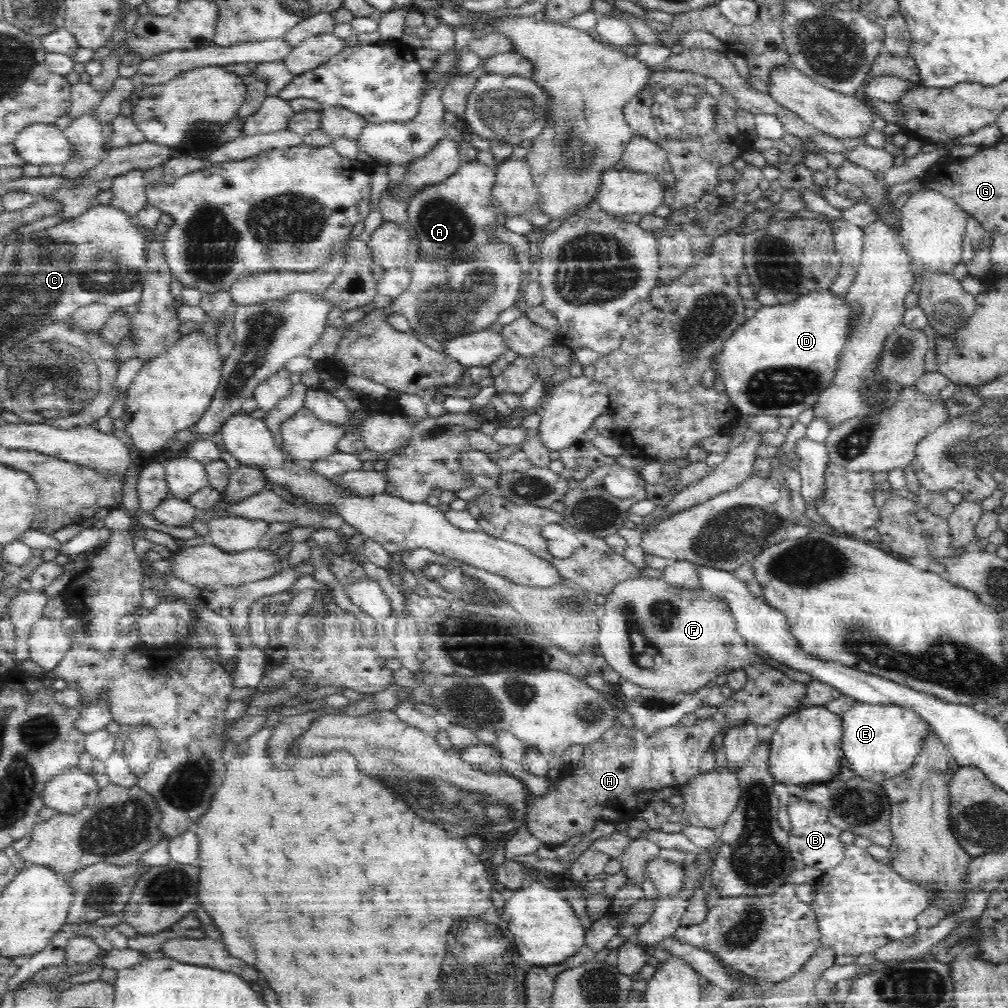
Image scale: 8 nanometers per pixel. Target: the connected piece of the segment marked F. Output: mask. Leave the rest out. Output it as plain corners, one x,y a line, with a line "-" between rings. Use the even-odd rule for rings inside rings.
642,576
618,583
605,597
606,614
599,621
599,633
597,634
598,652
604,656
606,662
620,674
622,679
639,684
641,687
656,690
672,689
678,692
691,693
702,688
702,686
707,686
710,680
716,679
720,674
732,673
734,670
743,669
748,664
764,660
763,655
751,652
746,641
740,636
728,603
724,599
708,593
702,587
688,590
682,587
674,587
664,581
663,578
655,579
-
628,622
632,622
634,630
642,634
642,636
632,636
632,648
636,648
637,655
645,651
644,638
646,638
650,646
654,646
656,650
662,650
660,654
670,656
672,662
676,662
676,664
666,664
660,668
654,666
654,670
644,670
643,667
636,666
634,654
630,652

